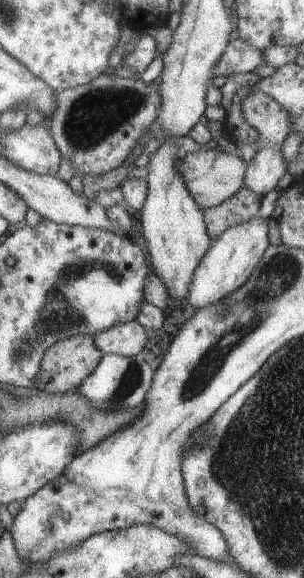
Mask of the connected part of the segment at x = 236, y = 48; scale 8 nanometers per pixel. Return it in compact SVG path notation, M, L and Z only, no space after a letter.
M238 38L230 42L220 58L220 62L214 68L214 76L220 75L229 77L231 74L254 72L258 66L264 66L264 56L261 50L252 48L244 40Z

